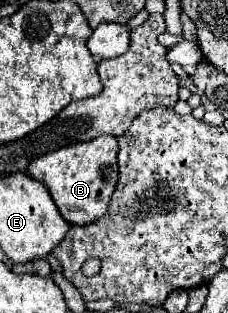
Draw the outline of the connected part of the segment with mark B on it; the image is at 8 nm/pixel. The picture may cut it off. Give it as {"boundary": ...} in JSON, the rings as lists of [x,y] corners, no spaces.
{"boundary":[[[102,134],[94,140],[64,146],[32,160],[28,166],[28,174],[46,184],[54,204],[68,224],[90,224],[104,216],[108,210],[112,190],[118,182],[116,154],[118,140],[114,136]]]}

